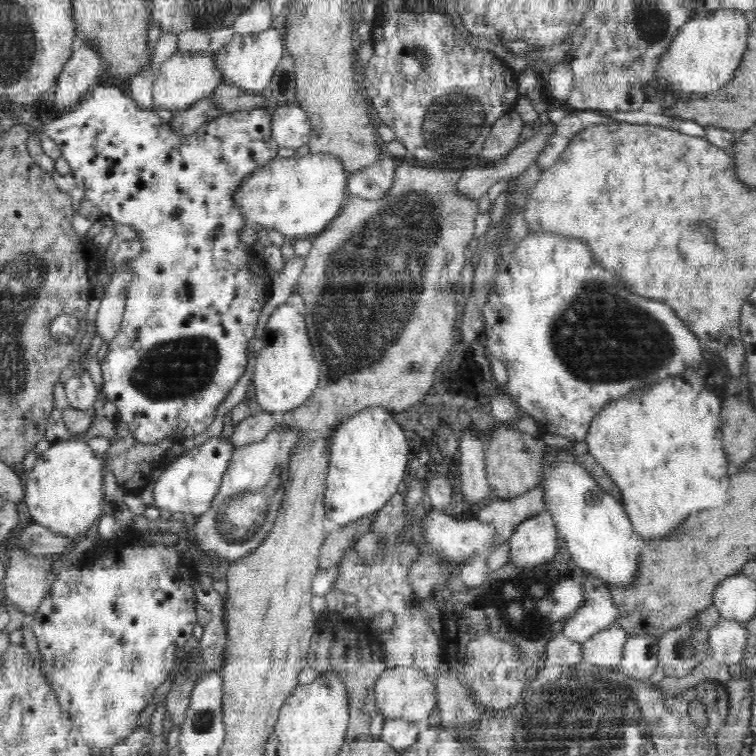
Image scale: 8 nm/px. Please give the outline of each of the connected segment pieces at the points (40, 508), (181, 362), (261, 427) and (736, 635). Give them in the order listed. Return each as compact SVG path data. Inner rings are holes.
M68 439L50 444L47 450L40 454L33 468L23 478L25 500L31 520L42 526L61 532L66 536L84 534L90 526L97 524L103 512L102 460L98 459L90 447L82 439Z
M101 73L99 78L96 80L94 86L90 86L89 90L85 92L84 95L81 96L80 99L77 100L73 106L70 106L68 110L57 111L51 116L46 117L43 120L43 124L41 127L41 132L46 134L46 136L50 137L56 145L58 145L58 149L60 149L60 156L64 158L64 161L69 165L69 172L74 176L74 180L76 181L76 187L80 188L80 190L84 190L84 201L87 201L90 204L94 204L98 206L99 210L102 212L103 217L107 217L112 219L115 222L127 224L138 234L138 242L140 243L140 248L142 248L142 252L138 254L138 256L134 258L130 258L125 264L125 274L127 277L124 282L124 314L122 318L122 322L120 325L120 330L118 334L114 337L112 342L109 342L109 350L107 352L105 360L102 362L102 377L104 379L104 392L106 393L106 398L108 401L112 401L114 405L117 407L117 414L119 414L122 418L122 421L127 425L127 429L133 434L134 438L142 443L156 443L163 439L172 439L174 441L181 441L185 439L191 439L199 434L206 432L208 426L212 424L214 421L214 417L216 415L216 409L220 406L221 402L225 400L227 395L232 391L233 386L237 384L237 381L244 375L245 367L247 366L247 349L248 342L252 340L254 337L254 330L256 328L256 324L258 324L258 318L260 318L260 312L262 312L262 308L264 308L264 304L270 300L272 297L272 276L270 270L266 270L264 266L266 264L258 264L258 260L254 258L254 254L236 254L236 252L240 252L240 244L242 244L242 228L246 226L247 215L243 213L242 206L239 206L238 194L239 190L242 189L243 182L250 178L252 173L255 173L260 167L268 165L268 162L271 162L274 158L277 158L279 142L276 142L276 139L272 136L272 111L268 111L263 109L262 107L246 109L246 110L228 110L221 111L219 114L216 114L214 118L205 119L204 122L200 124L194 130L194 134L176 134L174 132L174 128L168 124L168 122L164 122L162 118L156 112L156 107L152 106L143 106L142 103L136 102L134 94L128 88L128 86L123 86L121 80L116 78L115 75L108 75L107 73Z
M262 411L255 416L250 415L235 426L231 437L236 447L259 442L264 439L274 427L278 426L279 419L273 413Z
M720 619L710 632L711 658L731 665L743 660L747 646L747 632L742 623Z

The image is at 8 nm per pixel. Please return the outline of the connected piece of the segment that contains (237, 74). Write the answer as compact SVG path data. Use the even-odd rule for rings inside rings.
M271 28L254 34L235 33L232 40L214 54L212 64L216 67L216 72L220 73L221 82L258 96L268 86L274 70L284 55L282 32Z

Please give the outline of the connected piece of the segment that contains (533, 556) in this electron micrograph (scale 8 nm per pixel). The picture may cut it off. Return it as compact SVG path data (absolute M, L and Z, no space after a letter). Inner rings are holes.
M548 511L536 512L522 522L510 534L508 565L534 568L546 566L559 553L559 534L552 515Z

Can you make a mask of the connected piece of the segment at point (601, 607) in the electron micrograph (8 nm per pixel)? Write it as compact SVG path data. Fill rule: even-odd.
M597 582L585 601L563 621L561 633L571 642L584 643L596 632L608 628L614 618L616 605L604 584Z

